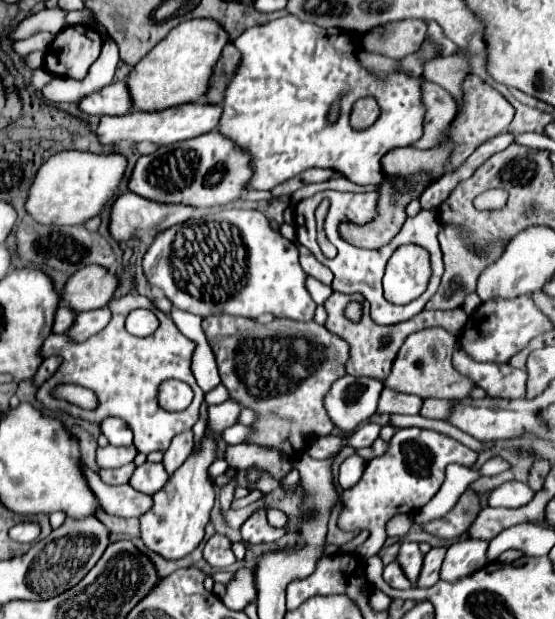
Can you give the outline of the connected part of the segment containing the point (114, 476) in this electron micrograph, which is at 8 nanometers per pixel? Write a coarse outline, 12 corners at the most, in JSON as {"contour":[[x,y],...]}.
{"contour":[[136,463],[118,469],[100,469],[98,475],[108,485],[130,481]]}

